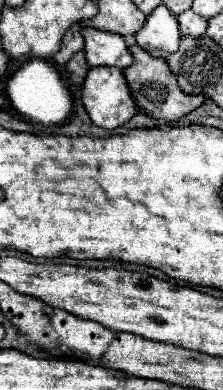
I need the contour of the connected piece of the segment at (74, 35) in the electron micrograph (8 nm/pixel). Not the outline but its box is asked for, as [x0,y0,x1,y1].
[53,24,83,64]

